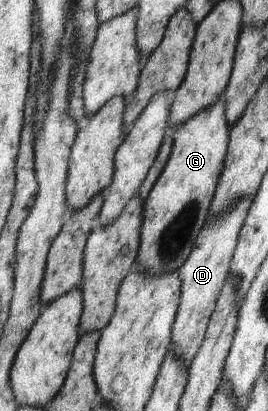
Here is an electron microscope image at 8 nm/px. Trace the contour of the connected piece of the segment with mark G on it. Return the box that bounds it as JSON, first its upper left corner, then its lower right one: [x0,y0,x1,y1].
[135,95,230,275]

